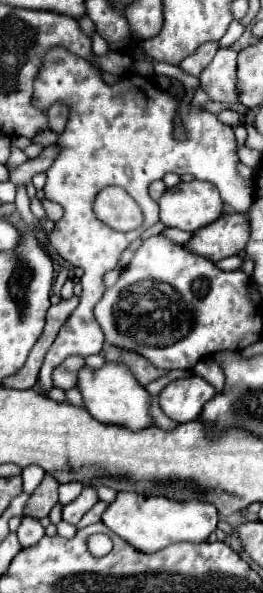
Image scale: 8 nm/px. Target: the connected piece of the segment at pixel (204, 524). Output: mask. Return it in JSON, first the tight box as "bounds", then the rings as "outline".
{"bounds":[102,492,218,552],"outline":[[[118,492],[116,500],[106,508],[106,512],[102,514],[102,522],[120,538],[124,538],[126,542],[130,542],[136,550],[140,552],[158,552],[162,548],[166,548],[172,542],[204,542],[218,524],[218,516],[216,516],[216,506],[212,506],[210,502],[176,502],[176,500],[168,500],[168,498],[160,498],[160,496],[140,496],[136,492]]]}

